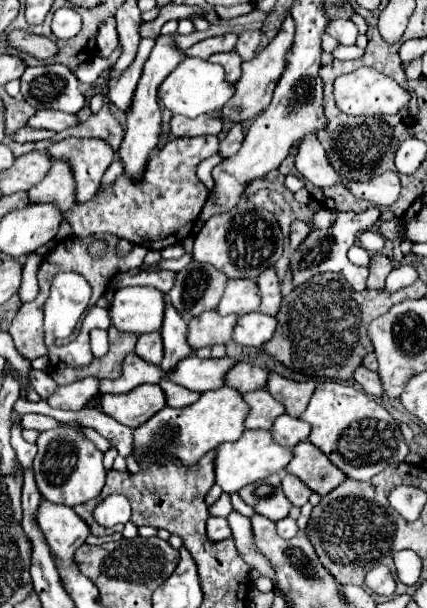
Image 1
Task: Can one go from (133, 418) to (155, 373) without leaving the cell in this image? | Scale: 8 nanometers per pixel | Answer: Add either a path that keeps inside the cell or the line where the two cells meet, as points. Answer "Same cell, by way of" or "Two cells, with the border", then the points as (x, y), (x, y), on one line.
Two cells, with the border (101, 393), (124, 394), (125, 392), (130, 392), (131, 390), (134, 390), (135, 388), (142, 386), (143, 384), (159, 383)

